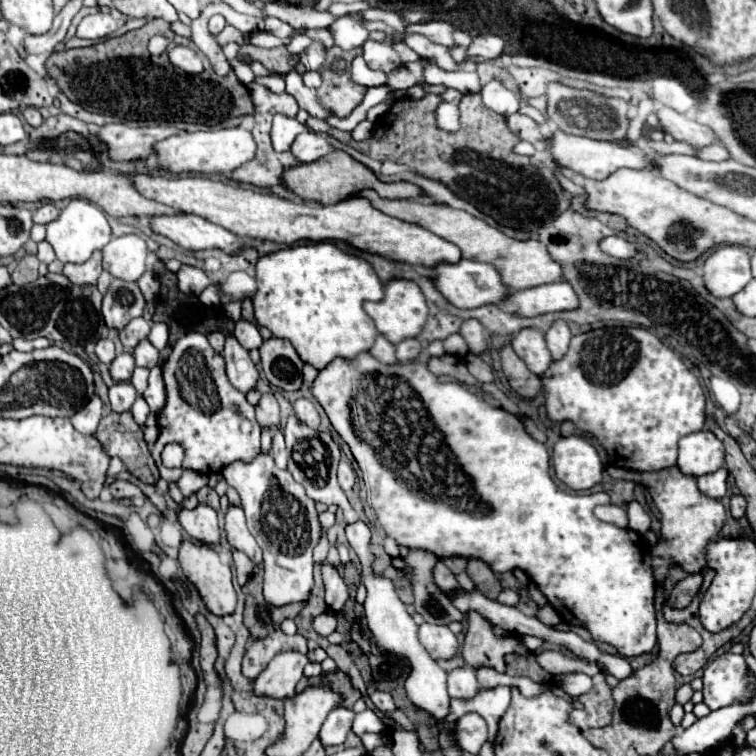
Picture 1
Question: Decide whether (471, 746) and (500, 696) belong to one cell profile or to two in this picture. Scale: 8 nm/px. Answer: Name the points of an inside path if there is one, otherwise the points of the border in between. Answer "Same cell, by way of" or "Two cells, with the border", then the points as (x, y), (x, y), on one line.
Two cells, with the border (456, 721), (459, 720), (463, 715), (465, 715), (465, 713), (479, 713), (479, 715), (481, 715), (481, 717), (485, 719), (488, 725), (488, 742)

